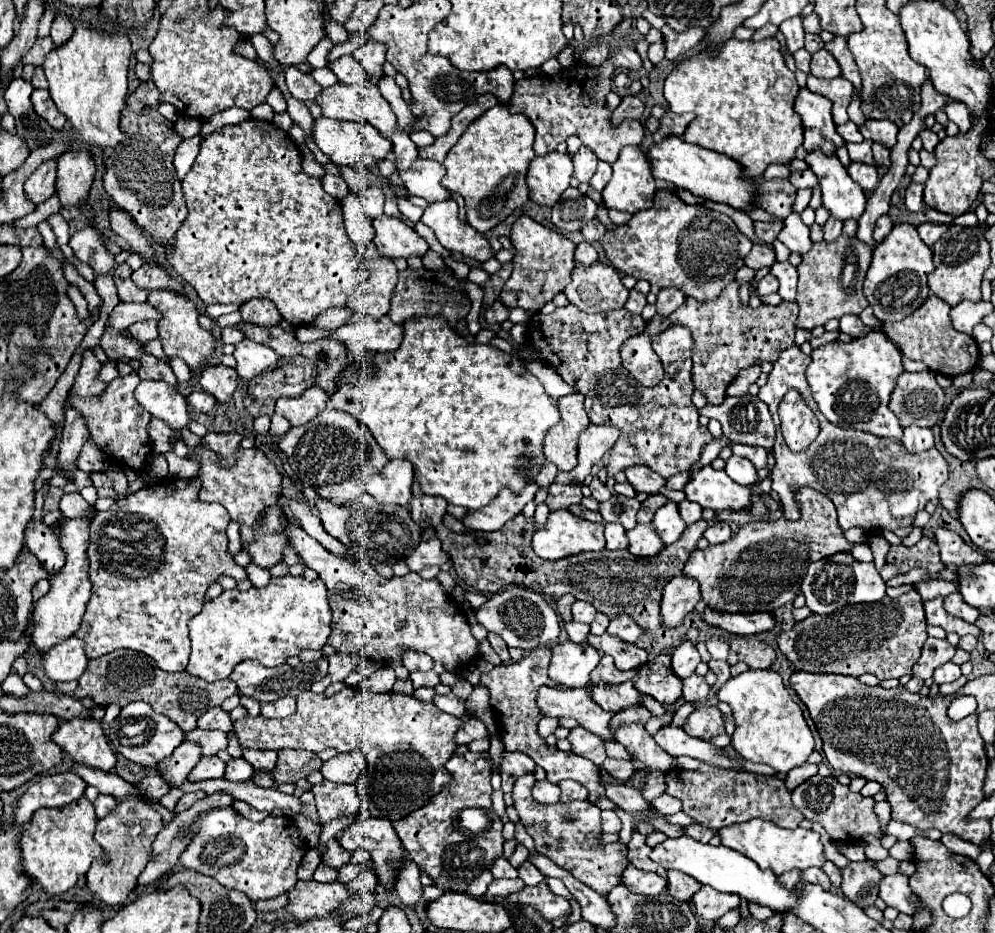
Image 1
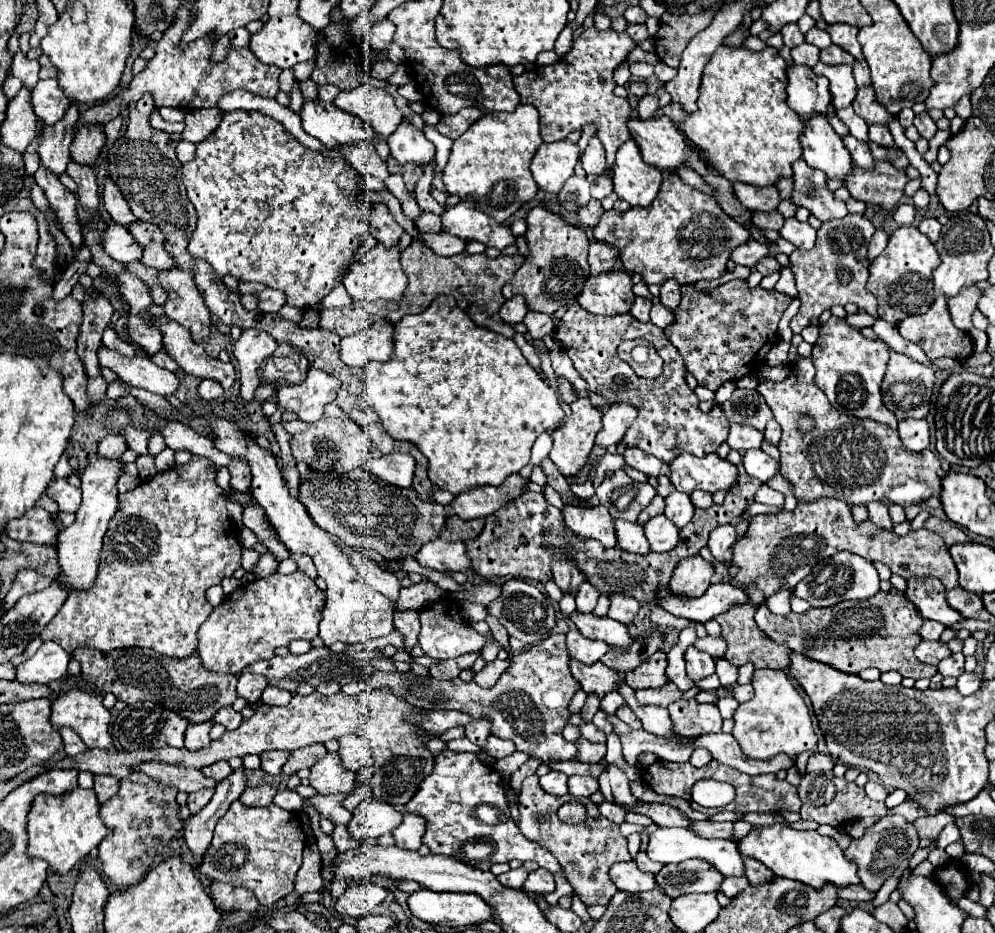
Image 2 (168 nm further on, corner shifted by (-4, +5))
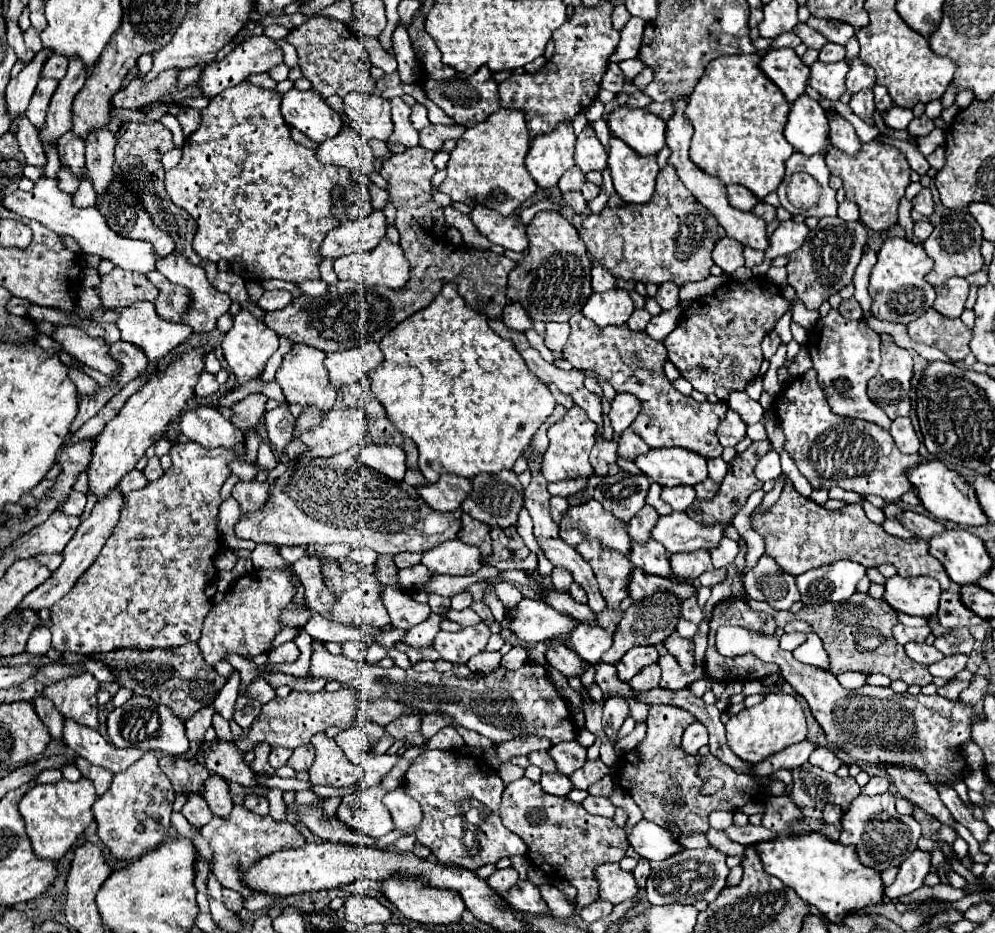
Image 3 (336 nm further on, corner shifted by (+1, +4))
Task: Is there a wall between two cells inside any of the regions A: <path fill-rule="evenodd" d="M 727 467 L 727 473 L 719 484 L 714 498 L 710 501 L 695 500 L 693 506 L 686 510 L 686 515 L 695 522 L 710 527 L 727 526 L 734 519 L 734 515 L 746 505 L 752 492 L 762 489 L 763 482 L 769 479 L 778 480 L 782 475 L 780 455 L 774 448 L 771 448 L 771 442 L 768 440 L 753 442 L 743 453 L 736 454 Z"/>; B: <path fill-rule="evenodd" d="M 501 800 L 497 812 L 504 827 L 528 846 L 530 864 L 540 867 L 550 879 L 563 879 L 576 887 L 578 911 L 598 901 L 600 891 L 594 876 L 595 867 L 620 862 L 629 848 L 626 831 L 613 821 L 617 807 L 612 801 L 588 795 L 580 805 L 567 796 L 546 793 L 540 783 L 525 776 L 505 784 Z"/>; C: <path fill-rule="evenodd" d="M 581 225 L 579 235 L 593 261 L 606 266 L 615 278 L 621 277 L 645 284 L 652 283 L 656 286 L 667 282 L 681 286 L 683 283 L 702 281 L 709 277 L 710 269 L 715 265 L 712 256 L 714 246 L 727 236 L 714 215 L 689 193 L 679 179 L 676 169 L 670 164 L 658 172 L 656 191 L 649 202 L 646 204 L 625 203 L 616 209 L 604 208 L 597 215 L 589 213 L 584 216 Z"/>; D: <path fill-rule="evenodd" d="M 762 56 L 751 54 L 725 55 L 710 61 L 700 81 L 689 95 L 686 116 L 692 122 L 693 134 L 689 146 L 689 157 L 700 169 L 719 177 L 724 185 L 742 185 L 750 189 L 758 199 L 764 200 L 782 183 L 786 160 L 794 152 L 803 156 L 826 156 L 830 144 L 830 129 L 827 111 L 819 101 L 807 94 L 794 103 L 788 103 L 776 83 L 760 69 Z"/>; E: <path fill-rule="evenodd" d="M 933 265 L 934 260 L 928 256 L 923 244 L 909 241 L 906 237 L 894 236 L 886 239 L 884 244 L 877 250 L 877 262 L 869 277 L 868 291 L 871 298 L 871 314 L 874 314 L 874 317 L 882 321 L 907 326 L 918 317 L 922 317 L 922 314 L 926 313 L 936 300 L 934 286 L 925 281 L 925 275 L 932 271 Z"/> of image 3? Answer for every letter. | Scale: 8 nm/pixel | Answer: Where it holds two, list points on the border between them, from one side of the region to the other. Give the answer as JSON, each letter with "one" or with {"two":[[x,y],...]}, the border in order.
{"A":{"two":[[770,447],[753,468],[753,474],[762,482]]},"B":{"two":[[581,804],[583,808],[592,814],[612,819]]},"C":"one","D":{"two":[[791,104],[787,120],[784,124],[783,134],[785,140],[795,151]]},"E":"one"}

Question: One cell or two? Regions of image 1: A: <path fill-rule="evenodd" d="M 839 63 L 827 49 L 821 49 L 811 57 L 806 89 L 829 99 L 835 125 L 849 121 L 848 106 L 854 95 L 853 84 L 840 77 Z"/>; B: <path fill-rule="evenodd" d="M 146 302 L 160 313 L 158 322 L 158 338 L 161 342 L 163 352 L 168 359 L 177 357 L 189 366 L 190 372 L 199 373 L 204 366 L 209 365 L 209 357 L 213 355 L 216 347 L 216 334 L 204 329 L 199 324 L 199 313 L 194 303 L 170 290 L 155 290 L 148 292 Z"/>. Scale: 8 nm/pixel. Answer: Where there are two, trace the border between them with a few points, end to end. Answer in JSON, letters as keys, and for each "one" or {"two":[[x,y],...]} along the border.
{"A":{"two":[[809,72],[821,78],[839,77]]},"B":"one"}

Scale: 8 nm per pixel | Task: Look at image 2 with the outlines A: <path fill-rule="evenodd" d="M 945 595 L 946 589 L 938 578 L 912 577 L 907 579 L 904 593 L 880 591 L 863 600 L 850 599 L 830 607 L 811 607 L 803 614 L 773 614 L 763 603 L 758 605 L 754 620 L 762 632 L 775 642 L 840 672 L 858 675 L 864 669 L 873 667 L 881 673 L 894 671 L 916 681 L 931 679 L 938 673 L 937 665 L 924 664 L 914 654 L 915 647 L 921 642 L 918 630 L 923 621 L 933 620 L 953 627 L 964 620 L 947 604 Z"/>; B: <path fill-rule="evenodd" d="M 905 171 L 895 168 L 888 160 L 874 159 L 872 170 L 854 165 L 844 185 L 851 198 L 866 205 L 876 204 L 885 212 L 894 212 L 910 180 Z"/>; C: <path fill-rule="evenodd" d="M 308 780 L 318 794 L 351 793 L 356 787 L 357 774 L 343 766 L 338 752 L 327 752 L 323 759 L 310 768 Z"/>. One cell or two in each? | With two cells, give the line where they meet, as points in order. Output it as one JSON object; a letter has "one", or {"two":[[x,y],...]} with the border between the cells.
{"A":{"two":[[904,593],[914,607],[923,620]]},"B":"one","C":"one"}

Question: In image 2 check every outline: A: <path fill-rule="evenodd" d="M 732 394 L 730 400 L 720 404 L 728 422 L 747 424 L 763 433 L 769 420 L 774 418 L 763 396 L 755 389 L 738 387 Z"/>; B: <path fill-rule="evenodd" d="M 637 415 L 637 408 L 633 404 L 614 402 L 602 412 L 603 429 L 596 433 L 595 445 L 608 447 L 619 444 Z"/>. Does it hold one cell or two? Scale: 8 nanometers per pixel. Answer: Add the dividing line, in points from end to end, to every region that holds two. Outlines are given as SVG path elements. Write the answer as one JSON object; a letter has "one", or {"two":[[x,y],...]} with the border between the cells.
{"A":"one","B":"one"}

